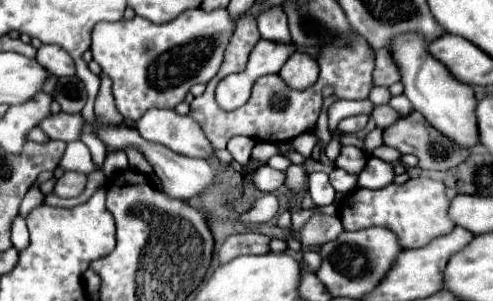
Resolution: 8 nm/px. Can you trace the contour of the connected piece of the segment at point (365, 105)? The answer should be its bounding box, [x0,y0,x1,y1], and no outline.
[329,99,375,133]

